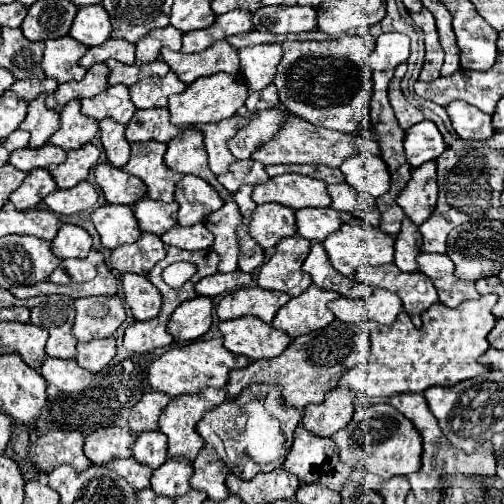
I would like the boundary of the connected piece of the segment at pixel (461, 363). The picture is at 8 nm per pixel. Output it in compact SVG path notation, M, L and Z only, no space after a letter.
M480 296L478 300L466 300L458 308L448 308L440 302L430 306L430 310L424 310L424 326L414 328L410 322L410 316L406 312L400 312L394 324L390 326L376 326L370 330L372 338L372 350L368 354L368 360L364 364L358 364L340 378L340 386L350 388L354 392L360 392L364 396L396 396L396 394L422 394L430 386L456 386L462 380L474 378L478 374L484 374L486 368L478 364L480 354L484 354L490 346L486 336L494 328L496 320L492 316L492 306L496 304L496 296Z

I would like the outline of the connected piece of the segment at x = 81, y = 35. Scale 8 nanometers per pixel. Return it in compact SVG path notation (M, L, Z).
M100 4L82 6L70 28L70 36L88 48L106 42L110 38L110 32L112 32L110 18Z

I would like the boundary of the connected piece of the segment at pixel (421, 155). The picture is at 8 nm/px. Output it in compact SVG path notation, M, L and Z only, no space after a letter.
M422 120L406 130L404 150L406 160L410 166L422 166L428 160L436 160L444 152L442 134L438 132L436 124L430 120Z

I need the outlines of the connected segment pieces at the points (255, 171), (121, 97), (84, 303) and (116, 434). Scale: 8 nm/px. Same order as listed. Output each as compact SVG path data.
M236 160L228 174L218 176L218 182L230 192L238 192L240 186L258 186L258 184L266 184L270 180L270 176L264 170L264 164L256 162L256 160Z
M118 84L118 86L108 86L96 98L82 100L82 112L86 116L92 116L94 120L112 118L114 122L128 124L128 120L136 112L136 108L134 108L134 104L130 100L128 88Z
M118 296L80 298L74 302L74 306L76 306L76 320L72 326L72 334L76 336L78 342L108 338L126 320L124 302Z
M102 428L86 438L84 454L92 460L92 464L106 464L114 458L130 458L130 446L134 440L134 434L126 428Z

